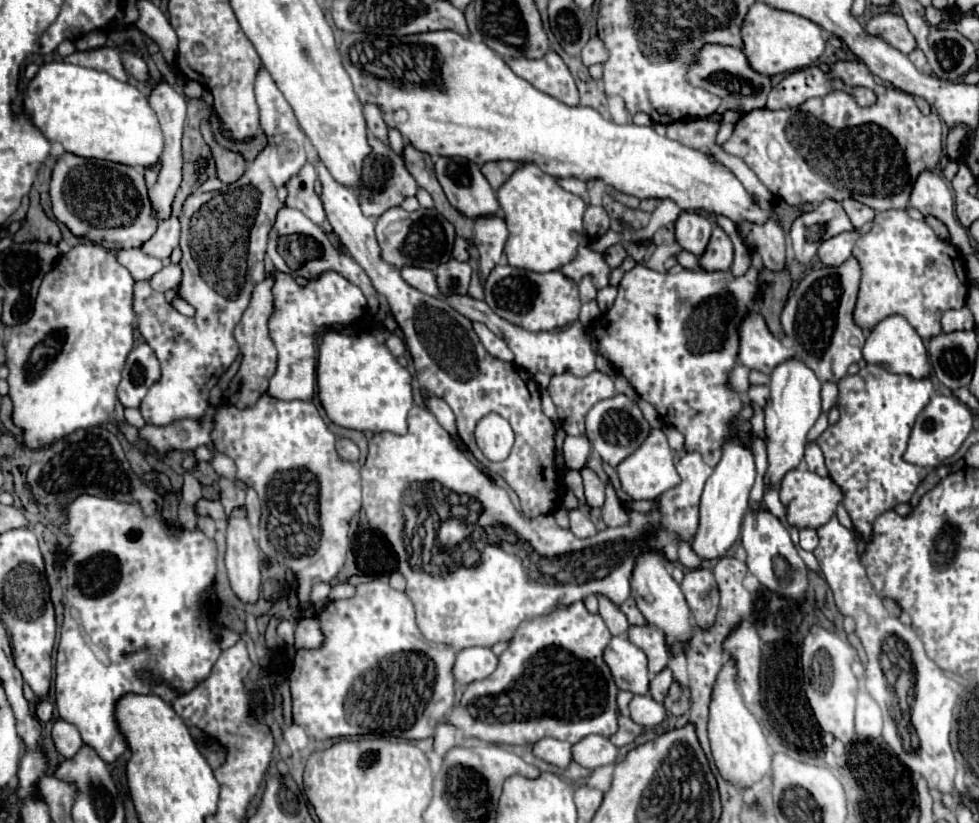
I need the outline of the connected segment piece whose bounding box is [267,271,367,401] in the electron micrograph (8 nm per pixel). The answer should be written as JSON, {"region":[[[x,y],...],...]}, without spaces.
{"region":[[[275,271],[275,313],[269,321],[269,335],[279,351],[279,365],[275,375],[269,381],[267,395],[291,401],[291,399],[305,399],[311,401],[315,395],[315,367],[317,367],[317,355],[315,355],[315,337],[317,331],[331,325],[347,325],[359,319],[365,313],[367,301],[359,287],[349,283],[339,273],[327,271],[319,279],[309,281],[305,287],[299,287],[291,275]]]}

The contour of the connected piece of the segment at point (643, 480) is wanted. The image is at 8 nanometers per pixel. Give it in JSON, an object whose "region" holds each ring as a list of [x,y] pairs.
{"region":[[[651,429],[651,435],[641,443],[639,451],[631,453],[623,463],[619,463],[617,473],[621,479],[621,489],[631,499],[655,501],[661,493],[665,493],[667,489],[671,489],[679,483],[679,475],[677,475],[675,465],[673,465],[673,453],[671,453],[661,429]]]}

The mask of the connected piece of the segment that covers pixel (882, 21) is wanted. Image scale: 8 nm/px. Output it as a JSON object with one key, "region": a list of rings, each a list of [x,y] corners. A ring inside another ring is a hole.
{"region":[[[891,11],[881,13],[877,17],[873,17],[867,25],[865,31],[869,35],[875,35],[883,41],[887,41],[891,47],[899,49],[901,53],[911,53],[915,49],[915,37],[911,35],[911,31],[907,29],[907,23],[901,15],[895,15]]]}

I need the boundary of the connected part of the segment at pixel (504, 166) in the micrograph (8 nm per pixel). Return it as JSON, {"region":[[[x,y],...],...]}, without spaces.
{"region":[[[491,161],[491,163],[485,163],[485,165],[481,167],[481,171],[483,171],[483,175],[487,177],[489,185],[497,191],[497,189],[501,187],[501,183],[507,181],[509,175],[511,175],[517,167],[519,167],[519,163],[515,163],[515,161]]]}

